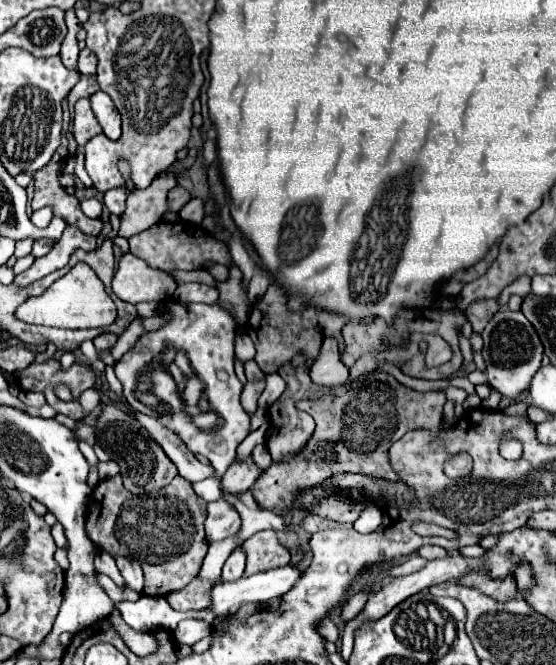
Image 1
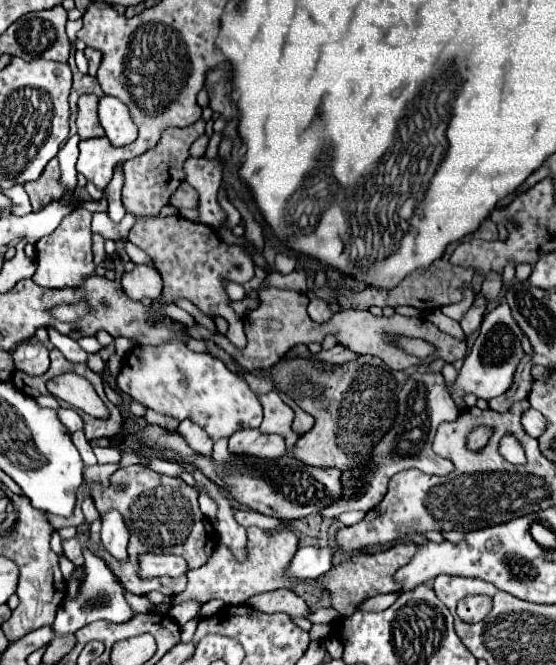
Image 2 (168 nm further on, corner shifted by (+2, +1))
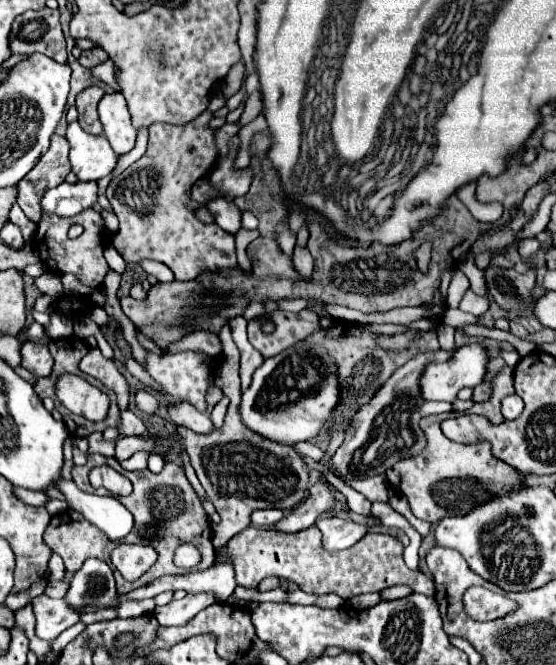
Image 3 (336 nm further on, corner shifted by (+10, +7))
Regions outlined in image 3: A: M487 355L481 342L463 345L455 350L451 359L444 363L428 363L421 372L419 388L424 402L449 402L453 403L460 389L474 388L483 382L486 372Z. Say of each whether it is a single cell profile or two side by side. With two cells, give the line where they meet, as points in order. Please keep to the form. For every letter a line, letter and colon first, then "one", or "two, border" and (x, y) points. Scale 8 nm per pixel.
A: one

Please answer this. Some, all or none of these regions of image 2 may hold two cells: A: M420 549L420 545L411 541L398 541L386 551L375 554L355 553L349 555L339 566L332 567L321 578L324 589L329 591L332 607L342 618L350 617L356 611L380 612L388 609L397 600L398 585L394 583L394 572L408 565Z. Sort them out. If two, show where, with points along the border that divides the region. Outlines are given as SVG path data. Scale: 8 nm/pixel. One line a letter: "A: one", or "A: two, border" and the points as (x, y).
A: two, border (395, 592), (379, 593), (365, 598), (355, 608), (356, 610)

